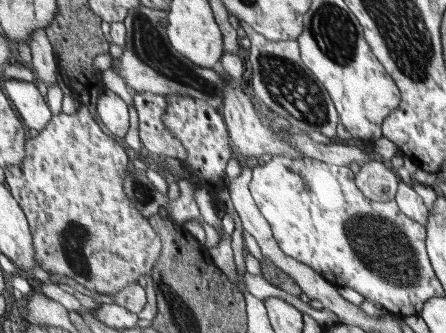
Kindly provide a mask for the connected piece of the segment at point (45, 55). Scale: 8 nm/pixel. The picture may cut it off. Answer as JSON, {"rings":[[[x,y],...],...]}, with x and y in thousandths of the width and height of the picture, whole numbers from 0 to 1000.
{"rings":[[[99,84],[85,87],[74,102],[67,132],[72,156],[72,210],[85,240],[103,258],[126,258],[126,207],[132,204],[126,153],[117,144],[108,102]]]}

